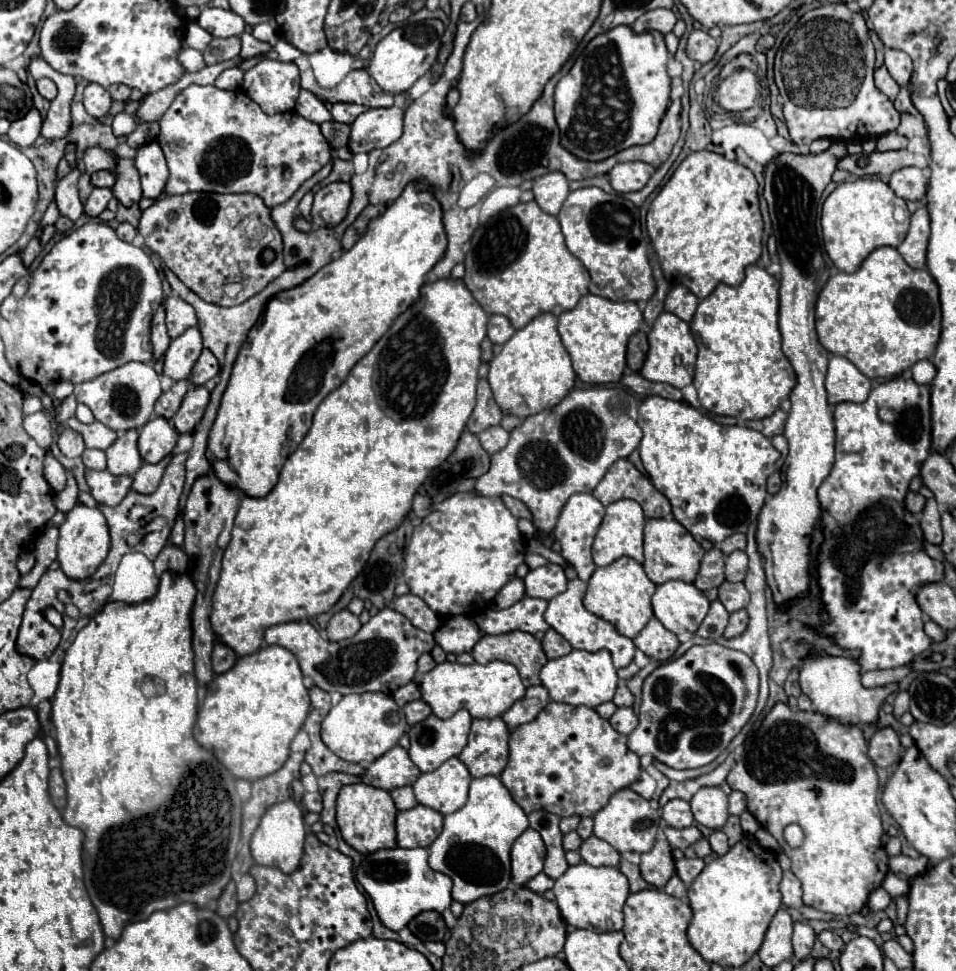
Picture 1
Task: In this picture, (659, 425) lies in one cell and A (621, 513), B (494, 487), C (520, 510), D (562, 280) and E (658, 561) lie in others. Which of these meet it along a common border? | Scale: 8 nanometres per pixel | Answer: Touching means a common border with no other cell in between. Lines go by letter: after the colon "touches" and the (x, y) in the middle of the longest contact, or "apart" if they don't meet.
A: apart
B: touches (638, 425)
C: apart
D: apart
E: touches (685, 528)

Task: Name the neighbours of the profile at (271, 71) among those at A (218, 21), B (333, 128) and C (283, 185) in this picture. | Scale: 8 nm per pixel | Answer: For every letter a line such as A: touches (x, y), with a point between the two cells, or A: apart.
A: apart
B: apart
C: touches (260, 106)

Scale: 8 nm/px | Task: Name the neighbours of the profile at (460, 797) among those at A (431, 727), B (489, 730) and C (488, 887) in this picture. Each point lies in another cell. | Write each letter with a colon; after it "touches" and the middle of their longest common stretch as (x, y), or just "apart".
A: touches (440, 765)
B: touches (465, 765)
C: touches (464, 803)

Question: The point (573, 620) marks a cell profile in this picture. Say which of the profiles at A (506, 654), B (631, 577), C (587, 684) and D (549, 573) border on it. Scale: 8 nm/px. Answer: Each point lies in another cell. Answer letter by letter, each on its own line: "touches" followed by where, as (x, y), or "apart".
A: apart
B: touches (602, 618)
C: touches (596, 652)
D: touches (560, 593)

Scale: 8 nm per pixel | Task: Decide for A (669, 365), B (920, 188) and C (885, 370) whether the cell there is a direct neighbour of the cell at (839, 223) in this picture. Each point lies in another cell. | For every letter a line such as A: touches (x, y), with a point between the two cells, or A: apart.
A: apart
B: touches (897, 194)
C: touches (865, 258)

